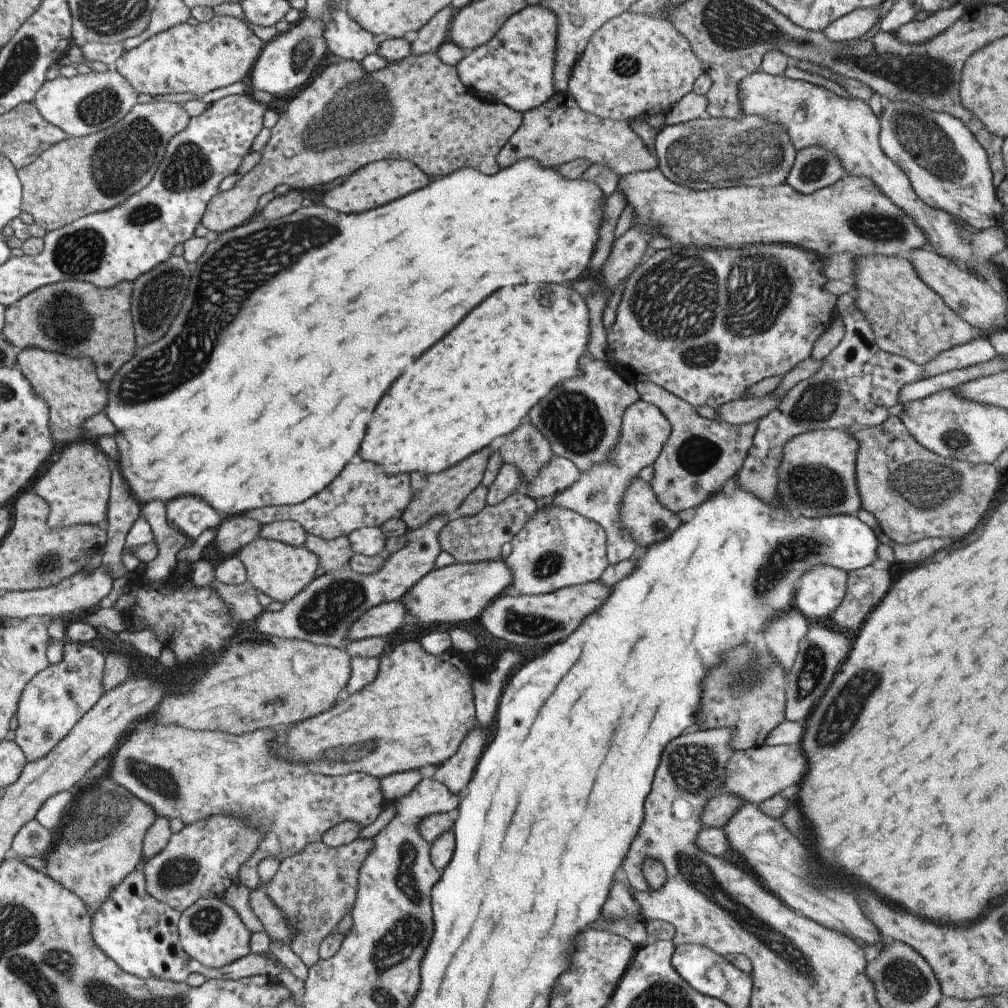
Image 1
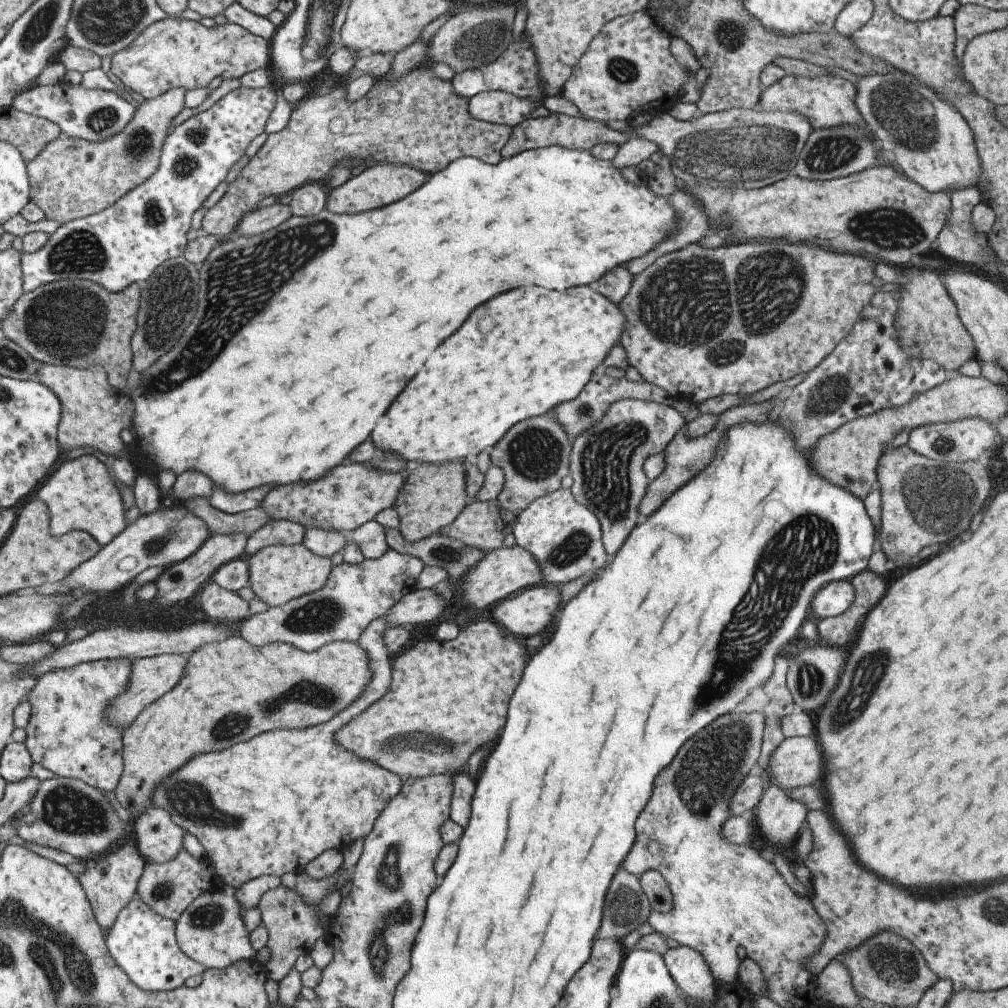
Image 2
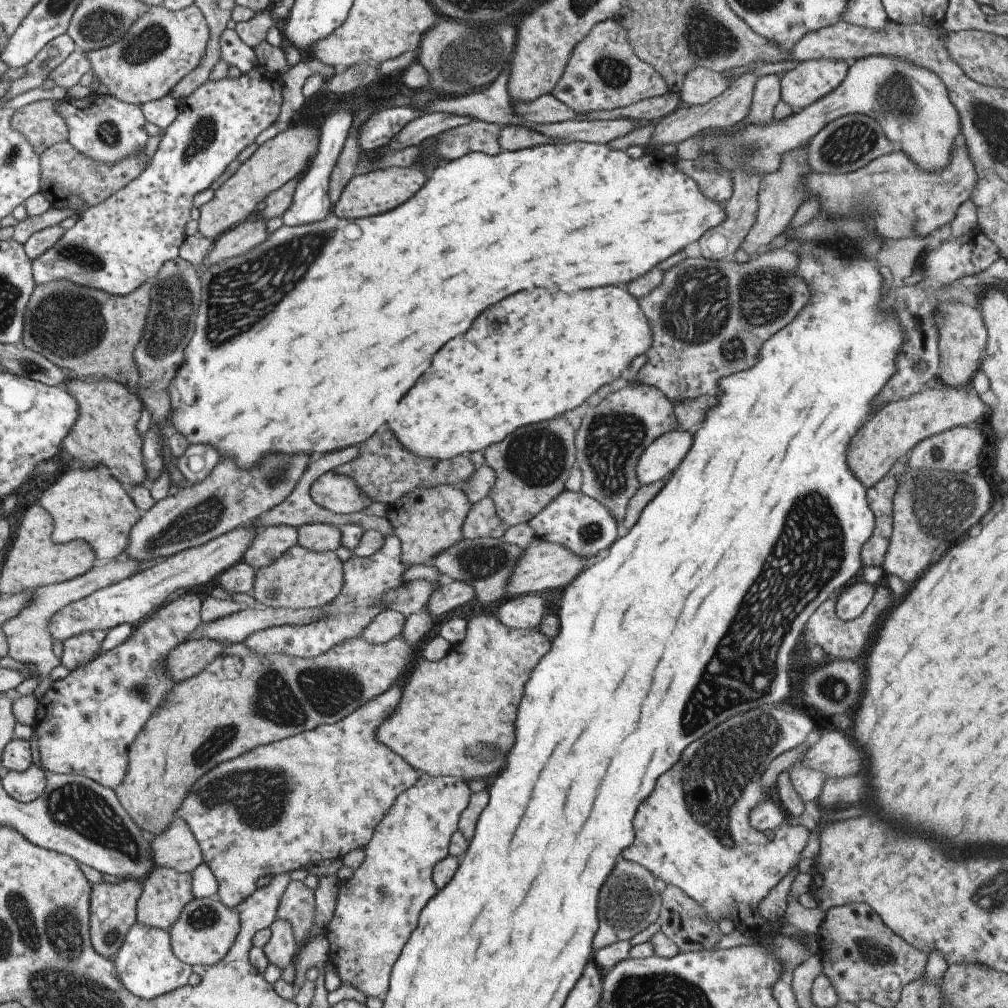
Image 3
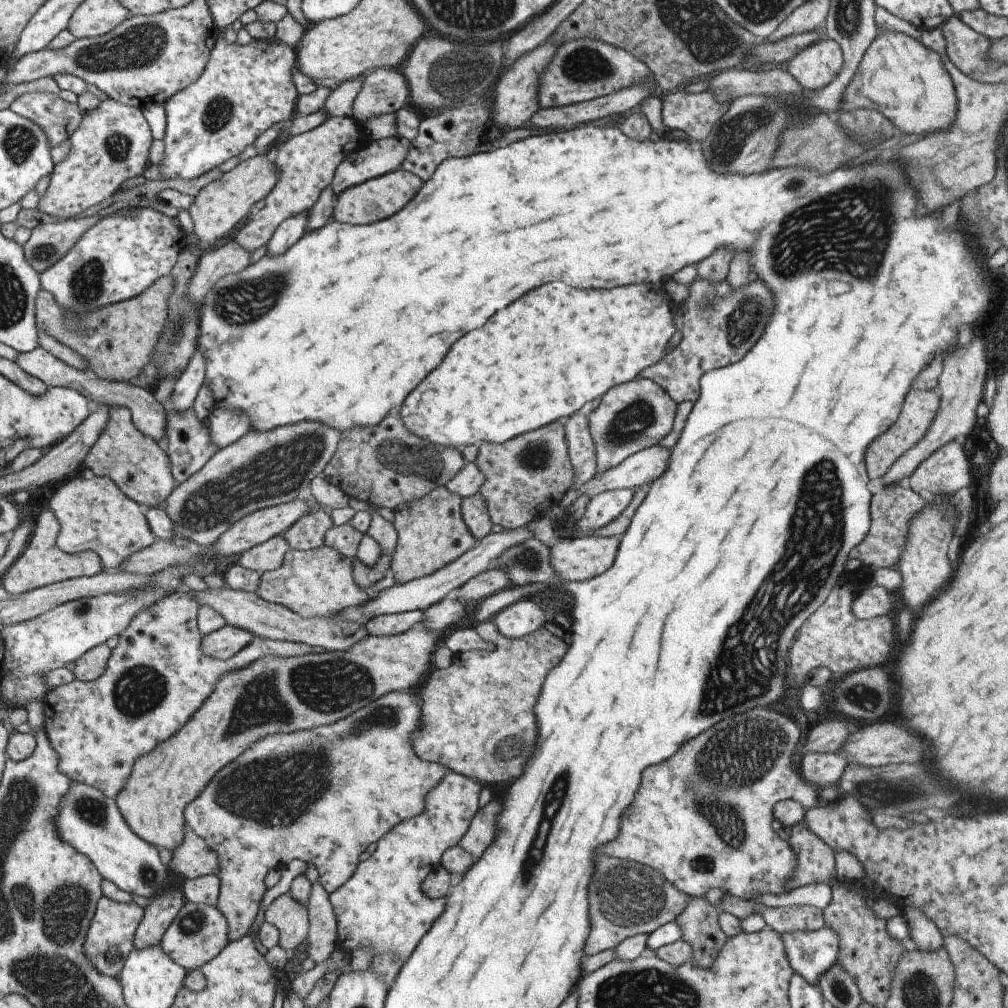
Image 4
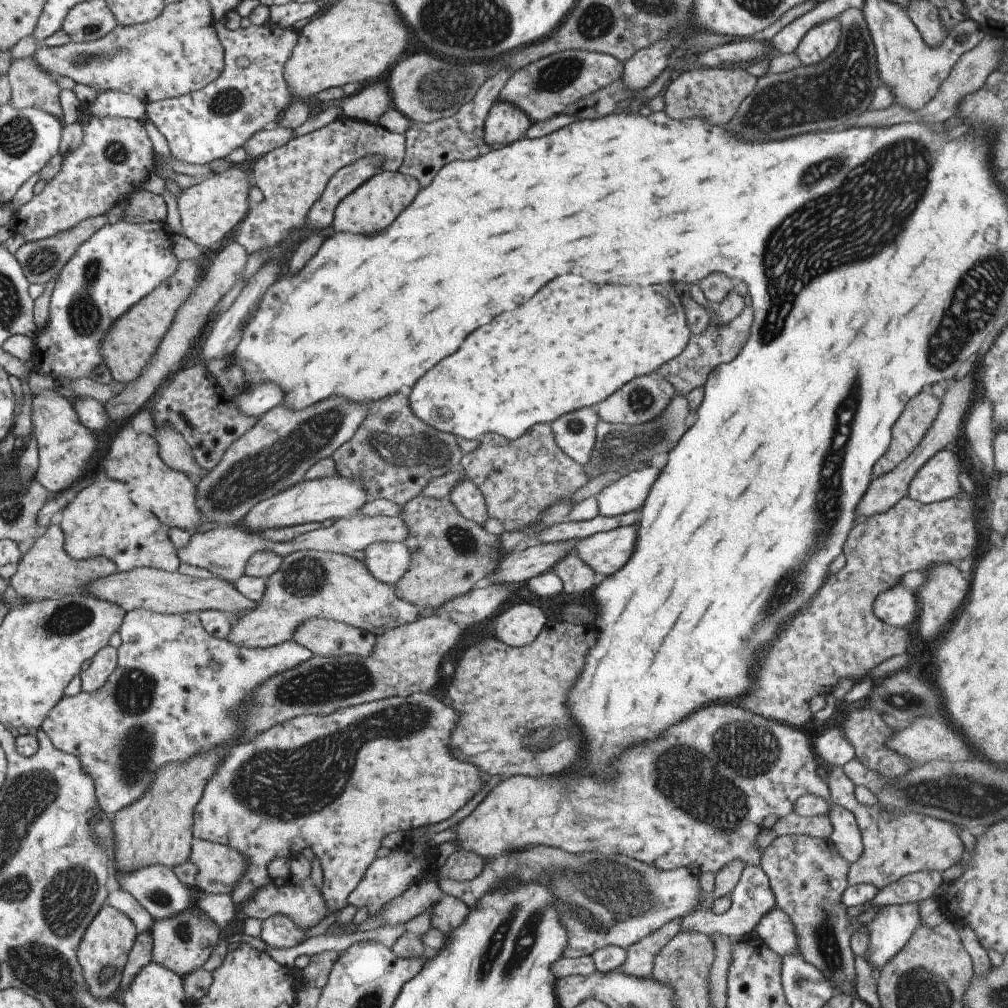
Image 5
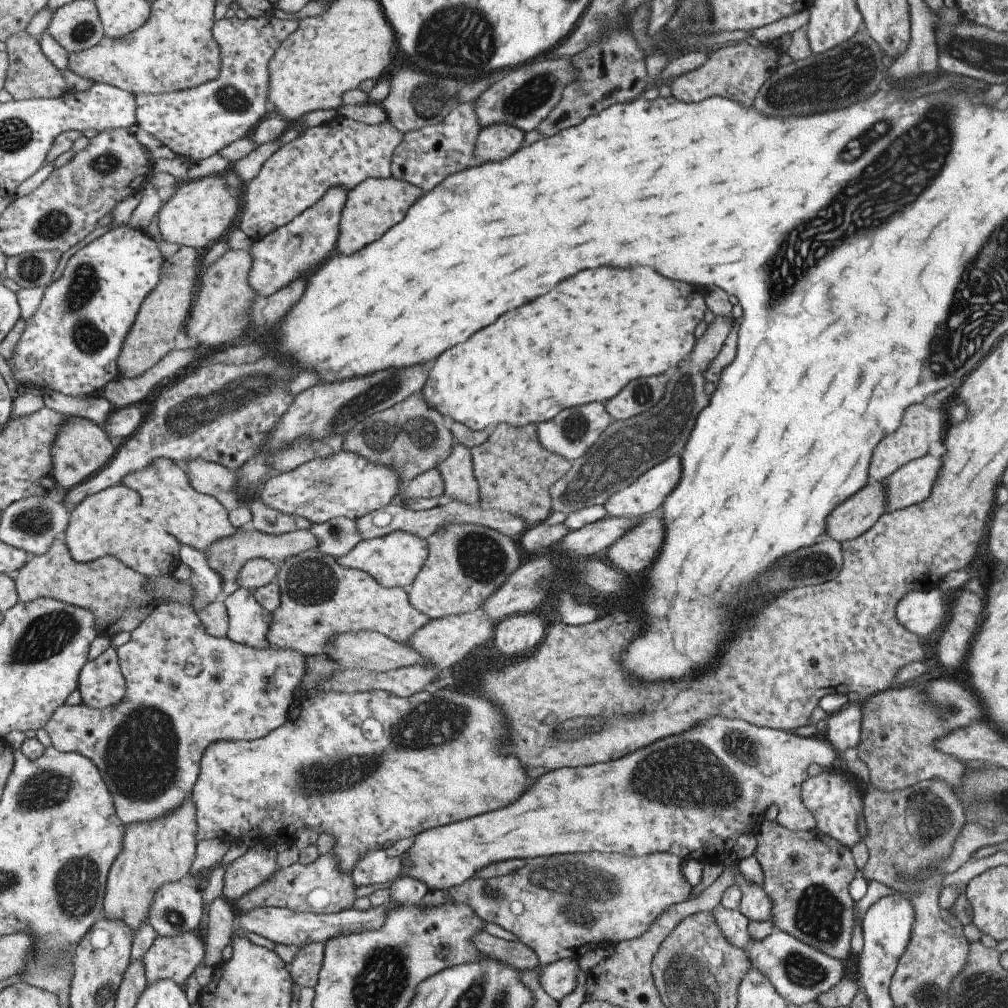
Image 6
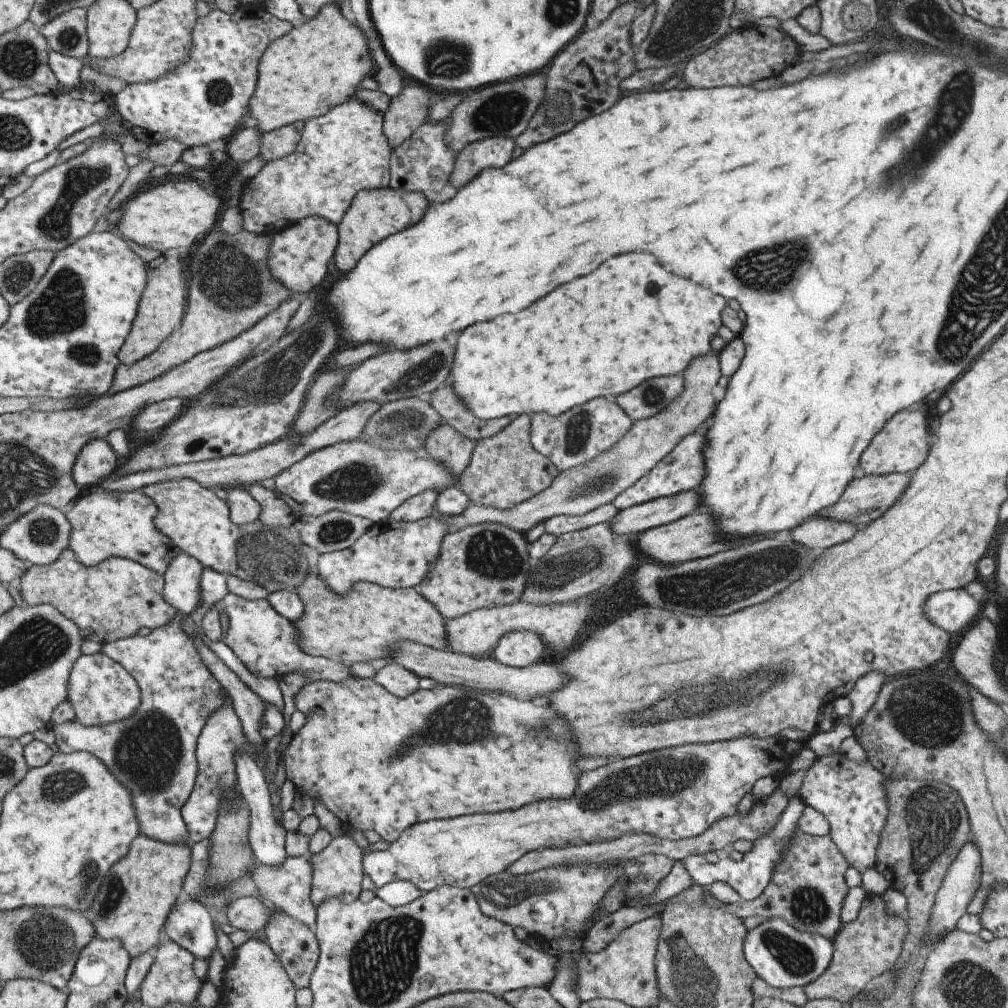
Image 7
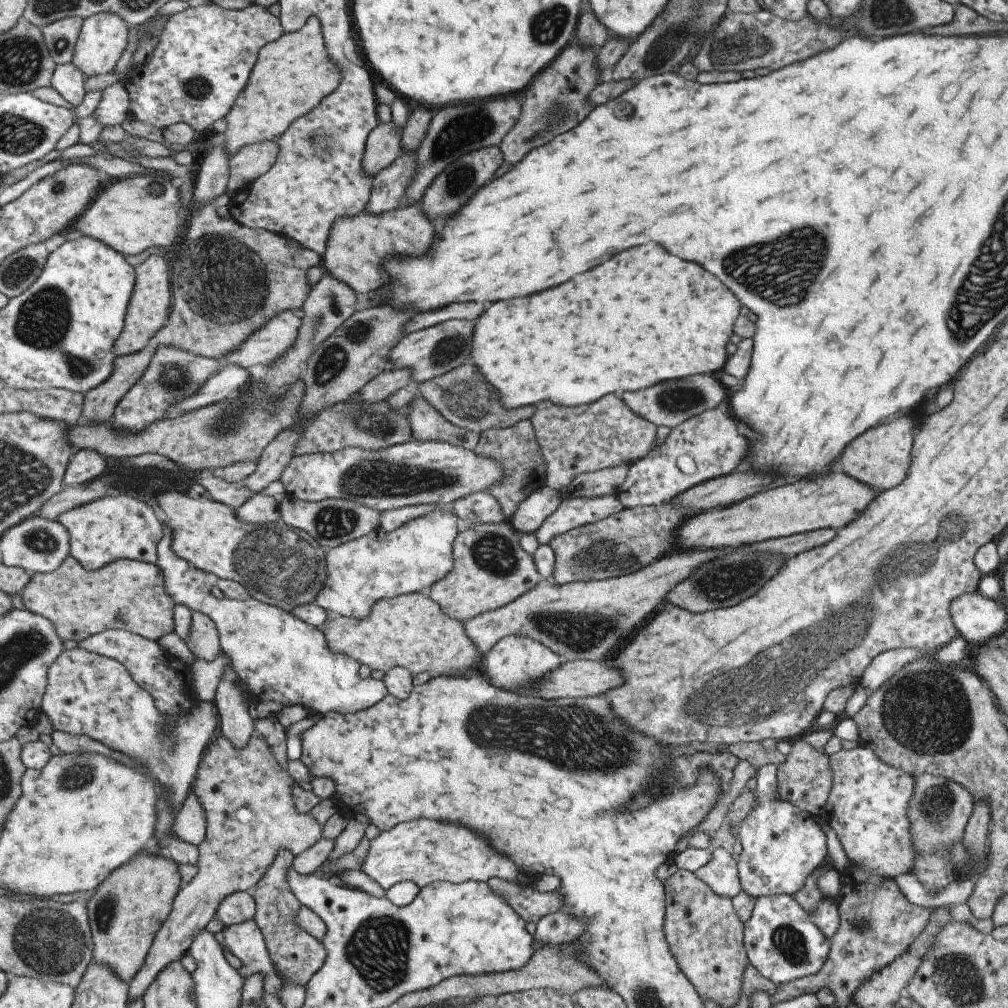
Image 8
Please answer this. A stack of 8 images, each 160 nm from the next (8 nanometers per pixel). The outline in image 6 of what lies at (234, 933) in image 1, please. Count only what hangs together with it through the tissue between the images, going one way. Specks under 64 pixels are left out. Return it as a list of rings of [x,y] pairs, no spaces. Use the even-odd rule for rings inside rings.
[[[181,931],[173,936],[157,935],[142,956],[146,982],[171,979],[185,987],[186,978],[202,964],[204,939],[200,931]]]

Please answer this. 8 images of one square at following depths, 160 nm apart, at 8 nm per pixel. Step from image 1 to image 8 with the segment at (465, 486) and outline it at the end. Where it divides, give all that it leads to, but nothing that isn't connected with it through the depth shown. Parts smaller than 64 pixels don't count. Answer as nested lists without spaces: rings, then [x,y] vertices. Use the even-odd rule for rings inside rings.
[[[507,520],[498,523],[476,524],[473,528],[458,532],[452,542],[452,567],[443,578],[429,586],[425,593],[439,605],[441,612],[462,623],[482,612],[499,608],[515,600],[541,580],[532,556],[521,549],[518,538],[519,533]]]

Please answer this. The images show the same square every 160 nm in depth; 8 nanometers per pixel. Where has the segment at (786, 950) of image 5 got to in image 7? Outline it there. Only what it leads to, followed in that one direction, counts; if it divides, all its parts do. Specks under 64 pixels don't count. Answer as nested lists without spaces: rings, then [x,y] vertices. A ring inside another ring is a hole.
[[[797,797],[789,798],[786,807],[778,818],[777,824],[764,835],[760,835],[752,841],[752,849],[743,855],[742,860],[733,861],[731,858],[720,854],[715,864],[705,862],[704,856],[689,855],[684,859],[683,864],[687,874],[700,887],[708,887],[711,883],[721,881],[727,883],[738,894],[739,900],[747,902],[757,898],[763,889],[767,886],[773,865],[778,861],[780,854],[784,851],[788,838],[793,833],[801,833],[796,828],[796,822],[801,814],[804,803]]]

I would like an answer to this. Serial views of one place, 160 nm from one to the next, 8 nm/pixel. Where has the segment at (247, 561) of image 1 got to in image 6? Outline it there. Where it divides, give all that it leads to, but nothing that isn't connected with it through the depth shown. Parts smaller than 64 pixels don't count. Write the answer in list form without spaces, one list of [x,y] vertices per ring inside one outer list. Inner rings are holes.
[[[317,547],[286,558],[278,564],[278,608],[270,612],[265,640],[271,647],[293,649],[306,657],[324,652],[326,640],[335,633],[373,631],[395,642],[407,639],[427,618],[409,603],[405,588],[381,586],[363,570],[345,568]]]

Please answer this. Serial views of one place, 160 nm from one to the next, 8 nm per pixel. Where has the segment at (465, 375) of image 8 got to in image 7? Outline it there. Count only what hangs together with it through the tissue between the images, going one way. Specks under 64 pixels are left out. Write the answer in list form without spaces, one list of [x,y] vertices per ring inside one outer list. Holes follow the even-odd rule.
[[[443,384],[437,388],[429,404],[435,409],[435,412],[439,414],[441,420],[446,425],[449,425],[462,437],[467,437],[473,442],[493,436],[512,420],[509,417],[486,421],[478,419],[469,412],[469,409],[463,406],[460,400],[461,398],[458,399],[447,384]]]

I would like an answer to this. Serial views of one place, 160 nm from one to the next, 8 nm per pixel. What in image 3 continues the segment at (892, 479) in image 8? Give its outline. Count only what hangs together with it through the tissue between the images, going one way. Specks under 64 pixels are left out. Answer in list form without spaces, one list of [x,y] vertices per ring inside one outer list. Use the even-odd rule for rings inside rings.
[[[971,384],[960,387],[942,386],[939,389],[927,389],[908,396],[894,403],[887,403],[877,410],[854,432],[846,446],[846,465],[850,473],[866,488],[872,487],[883,479],[895,460],[911,451],[916,442],[938,432],[964,424],[981,424],[983,416],[989,416],[989,407],[978,397]]]

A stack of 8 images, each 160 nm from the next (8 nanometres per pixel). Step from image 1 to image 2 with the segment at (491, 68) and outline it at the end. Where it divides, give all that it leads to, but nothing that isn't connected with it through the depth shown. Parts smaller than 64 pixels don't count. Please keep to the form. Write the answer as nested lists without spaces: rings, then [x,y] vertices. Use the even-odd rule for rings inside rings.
[[[524,30],[519,40],[510,41],[507,48],[494,61],[455,73],[451,81],[454,93],[467,100],[483,91],[503,91],[518,99],[531,99],[535,103],[542,102],[545,98],[544,88],[538,77],[538,62],[534,48]]]

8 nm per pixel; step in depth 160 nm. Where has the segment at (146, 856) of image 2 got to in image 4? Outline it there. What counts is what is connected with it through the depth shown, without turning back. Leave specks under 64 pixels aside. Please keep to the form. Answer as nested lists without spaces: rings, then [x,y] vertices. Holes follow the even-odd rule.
[[[186,829],[184,837],[169,854],[164,855],[166,866],[177,872],[181,878],[194,879],[218,871],[214,852],[191,829]]]

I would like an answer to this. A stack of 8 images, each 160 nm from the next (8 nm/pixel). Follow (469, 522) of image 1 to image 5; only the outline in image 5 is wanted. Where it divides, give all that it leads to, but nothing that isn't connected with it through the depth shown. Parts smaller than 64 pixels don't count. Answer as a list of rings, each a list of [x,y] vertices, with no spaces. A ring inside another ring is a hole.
[[[465,474],[461,482],[454,484],[447,498],[463,518],[472,520],[481,526],[488,519],[484,498]]]

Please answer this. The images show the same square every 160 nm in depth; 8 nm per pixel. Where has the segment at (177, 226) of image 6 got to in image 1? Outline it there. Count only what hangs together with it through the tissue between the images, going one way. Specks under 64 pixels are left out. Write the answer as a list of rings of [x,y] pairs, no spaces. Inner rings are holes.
[[[436,51],[421,53],[420,55],[414,55],[409,53],[405,58],[401,60],[390,62],[385,65],[385,68],[380,68],[378,71],[367,72],[360,63],[354,60],[341,59],[340,62],[335,64],[329,64],[305,86],[299,90],[299,94],[295,94],[287,101],[285,110],[278,114],[277,122],[270,128],[269,140],[265,143],[265,146],[260,152],[260,159],[257,164],[247,173],[241,175],[241,178],[234,184],[234,186],[226,191],[218,191],[215,193],[206,204],[203,216],[201,217],[201,224],[217,234],[231,230],[244,222],[247,222],[253,212],[256,211],[257,200],[261,194],[265,192],[271,192],[274,186],[278,184],[287,184],[290,189],[301,190],[301,188],[313,188],[313,186],[321,186],[321,184],[327,184],[327,182],[333,182],[335,178],[345,178],[352,175],[355,171],[363,168],[366,164],[382,161],[383,159],[399,159],[406,160],[416,164],[429,178],[441,178],[441,176],[450,175],[457,169],[475,169],[482,172],[484,175],[495,174],[499,170],[496,163],[496,154],[499,149],[505,144],[505,141],[519,128],[521,124],[522,113],[511,110],[508,106],[505,106],[502,102],[489,100],[484,101],[477,96],[473,90],[466,87],[461,79],[457,76],[455,67],[443,64],[439,60]]]

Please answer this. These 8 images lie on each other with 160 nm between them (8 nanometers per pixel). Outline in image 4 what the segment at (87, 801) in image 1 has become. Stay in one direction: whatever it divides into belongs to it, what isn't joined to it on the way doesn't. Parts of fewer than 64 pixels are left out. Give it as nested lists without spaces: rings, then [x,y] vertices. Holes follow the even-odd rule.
[[[103,895],[97,899],[90,925],[86,930],[83,948],[88,962],[102,975],[118,978],[125,957],[133,948],[134,932],[141,917],[142,908],[134,901],[117,902]]]

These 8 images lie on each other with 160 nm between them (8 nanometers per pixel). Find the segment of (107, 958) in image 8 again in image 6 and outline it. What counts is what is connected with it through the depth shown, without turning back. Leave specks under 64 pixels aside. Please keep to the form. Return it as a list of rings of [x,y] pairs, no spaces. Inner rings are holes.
[[[187,795],[173,810],[148,821],[124,825],[121,850],[113,859],[106,876],[106,885],[102,902],[105,917],[121,920],[132,934],[146,921],[152,894],[163,883],[186,878],[194,857],[197,843],[196,812],[194,802]]]

